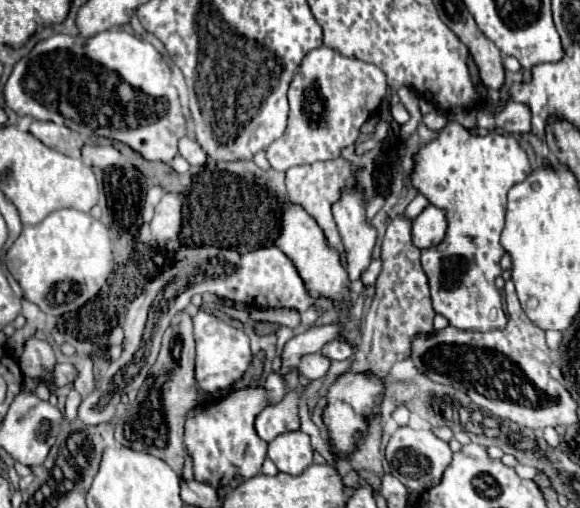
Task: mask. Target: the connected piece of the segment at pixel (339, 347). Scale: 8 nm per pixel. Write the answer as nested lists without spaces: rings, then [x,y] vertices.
[[[332,341],[332,343],[326,343],[324,349],[322,349],[322,355],[326,355],[328,359],[332,361],[342,361],[342,359],[348,359],[352,357],[352,347],[344,341]]]

